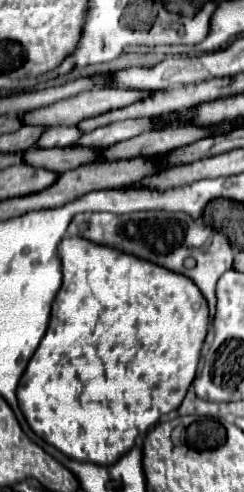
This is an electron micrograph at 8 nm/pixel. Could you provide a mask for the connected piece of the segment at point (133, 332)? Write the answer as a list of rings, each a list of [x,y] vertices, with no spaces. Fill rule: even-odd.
[[[64,238],[58,244],[58,258],[62,262],[62,286],[52,304],[52,318],[50,318],[46,336],[42,338],[34,356],[30,358],[28,368],[22,374],[22,380],[18,384],[18,390],[16,390],[18,404],[26,422],[34,430],[34,434],[40,436],[44,442],[48,442],[50,446],[58,448],[62,454],[80,462],[88,460],[94,464],[112,466],[120,456],[124,456],[134,446],[134,440],[138,434],[146,434],[158,422],[162,414],[176,410],[180,402],[184,400],[186,390],[196,376],[200,348],[208,332],[206,300],[202,300],[202,294],[198,292],[198,288],[194,288],[192,280],[186,280],[186,276],[182,278],[174,272],[166,272],[166,268],[158,268],[156,264],[146,264],[146,260],[134,260],[132,256],[126,256],[124,252],[114,252],[114,248],[102,248],[100,244],[90,244],[88,240]]]

